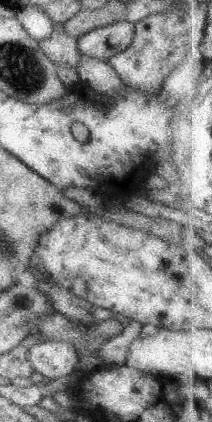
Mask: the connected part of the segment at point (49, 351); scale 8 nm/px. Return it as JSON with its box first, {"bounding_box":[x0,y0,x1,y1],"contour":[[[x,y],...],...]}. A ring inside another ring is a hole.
{"bounding_box":[27,340,79,381],"contour":[[[42,340],[28,349],[27,357],[30,364],[34,367],[34,370],[37,373],[43,374],[51,381],[65,377],[78,368],[79,357],[76,351],[76,348],[74,348],[70,343],[64,341],[56,342]]]}

